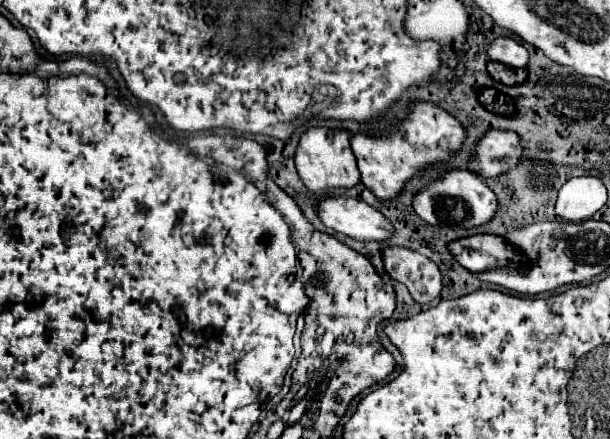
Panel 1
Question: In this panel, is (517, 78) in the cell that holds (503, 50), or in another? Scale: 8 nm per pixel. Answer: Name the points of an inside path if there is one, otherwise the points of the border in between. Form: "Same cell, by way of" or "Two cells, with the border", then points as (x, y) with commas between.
Two cells, with the border (489, 60), (498, 63), (503, 63), (504, 65), (509, 65), (511, 68), (527, 68)

